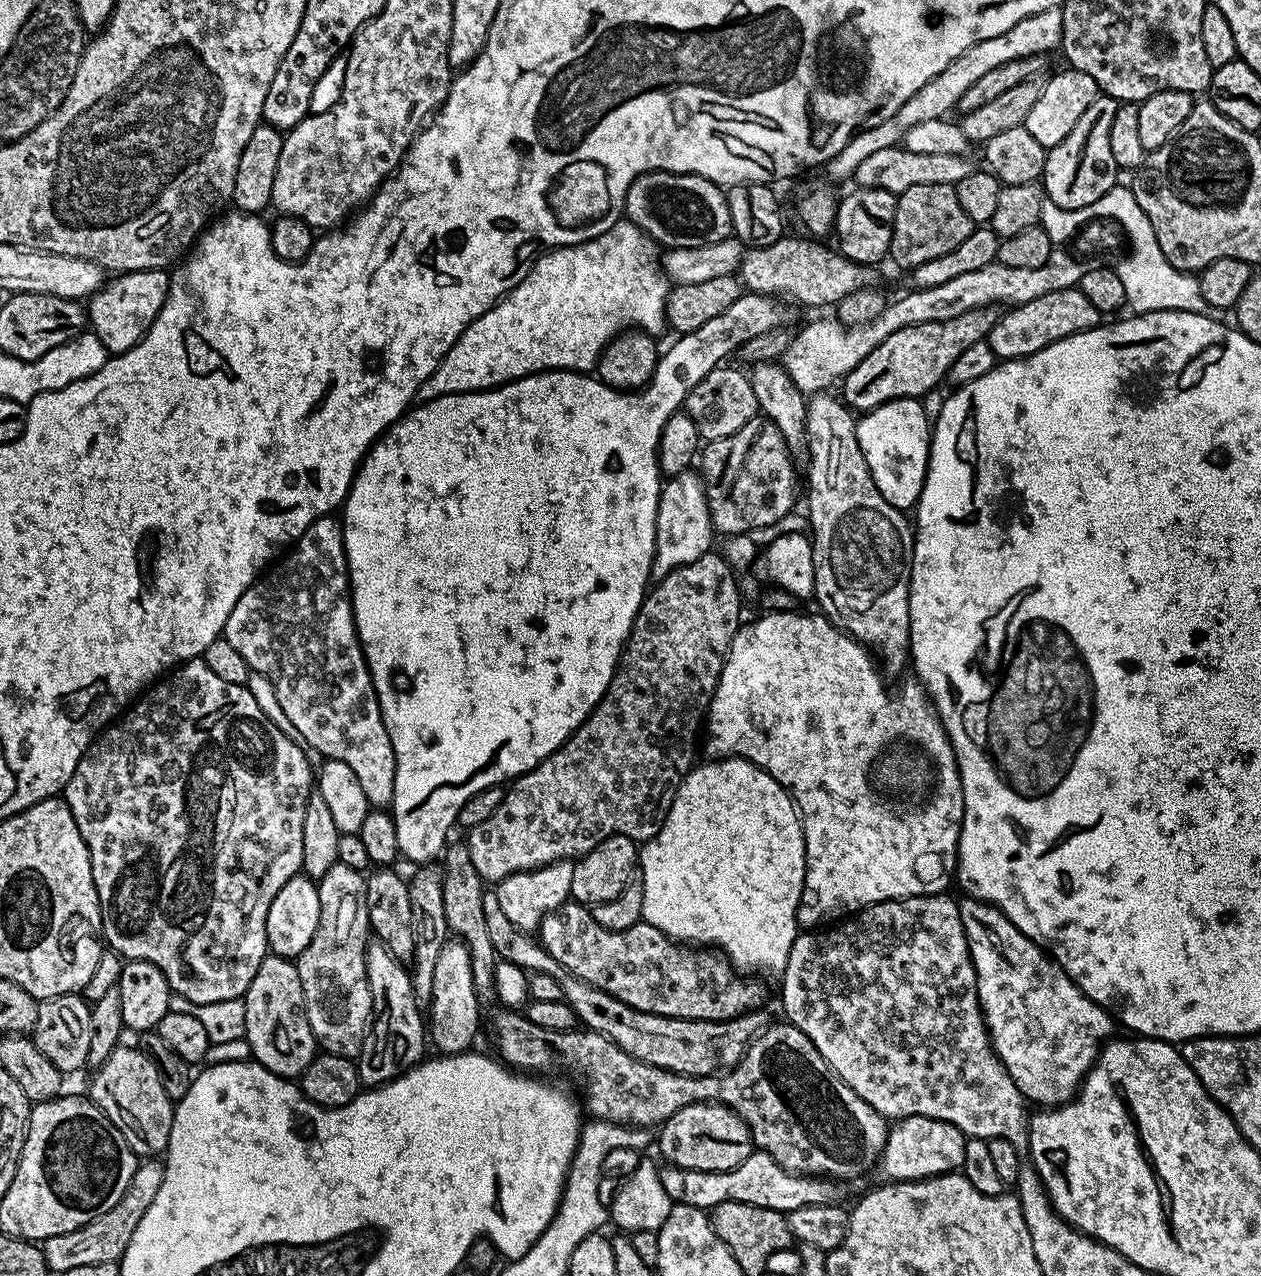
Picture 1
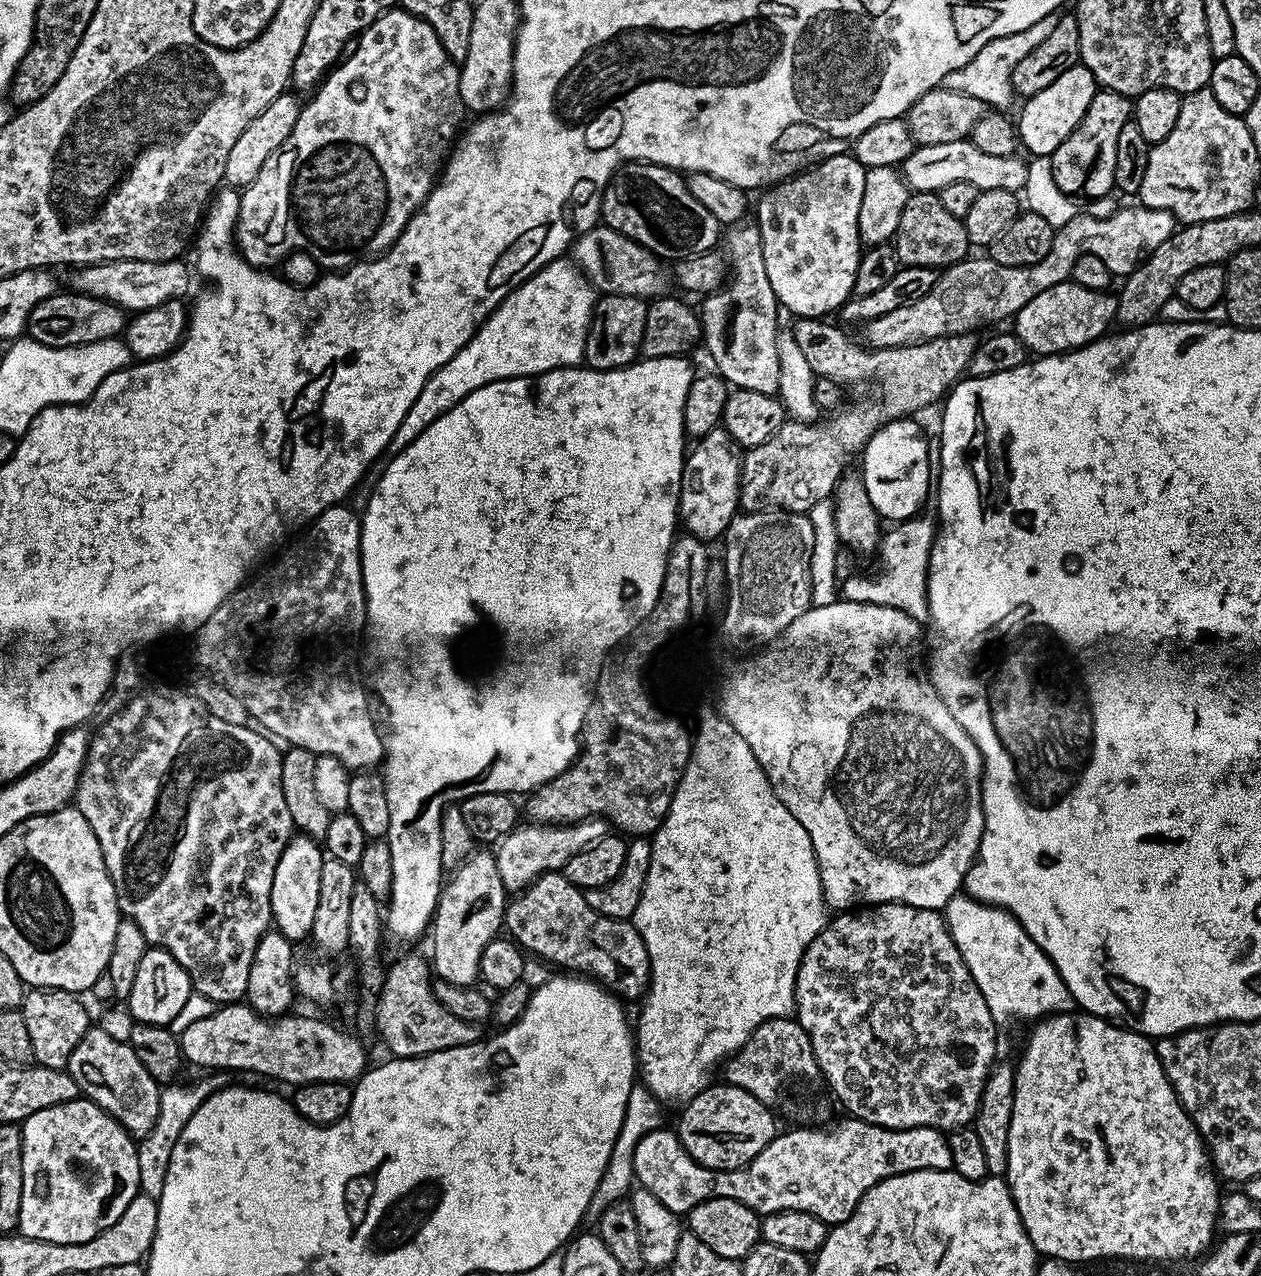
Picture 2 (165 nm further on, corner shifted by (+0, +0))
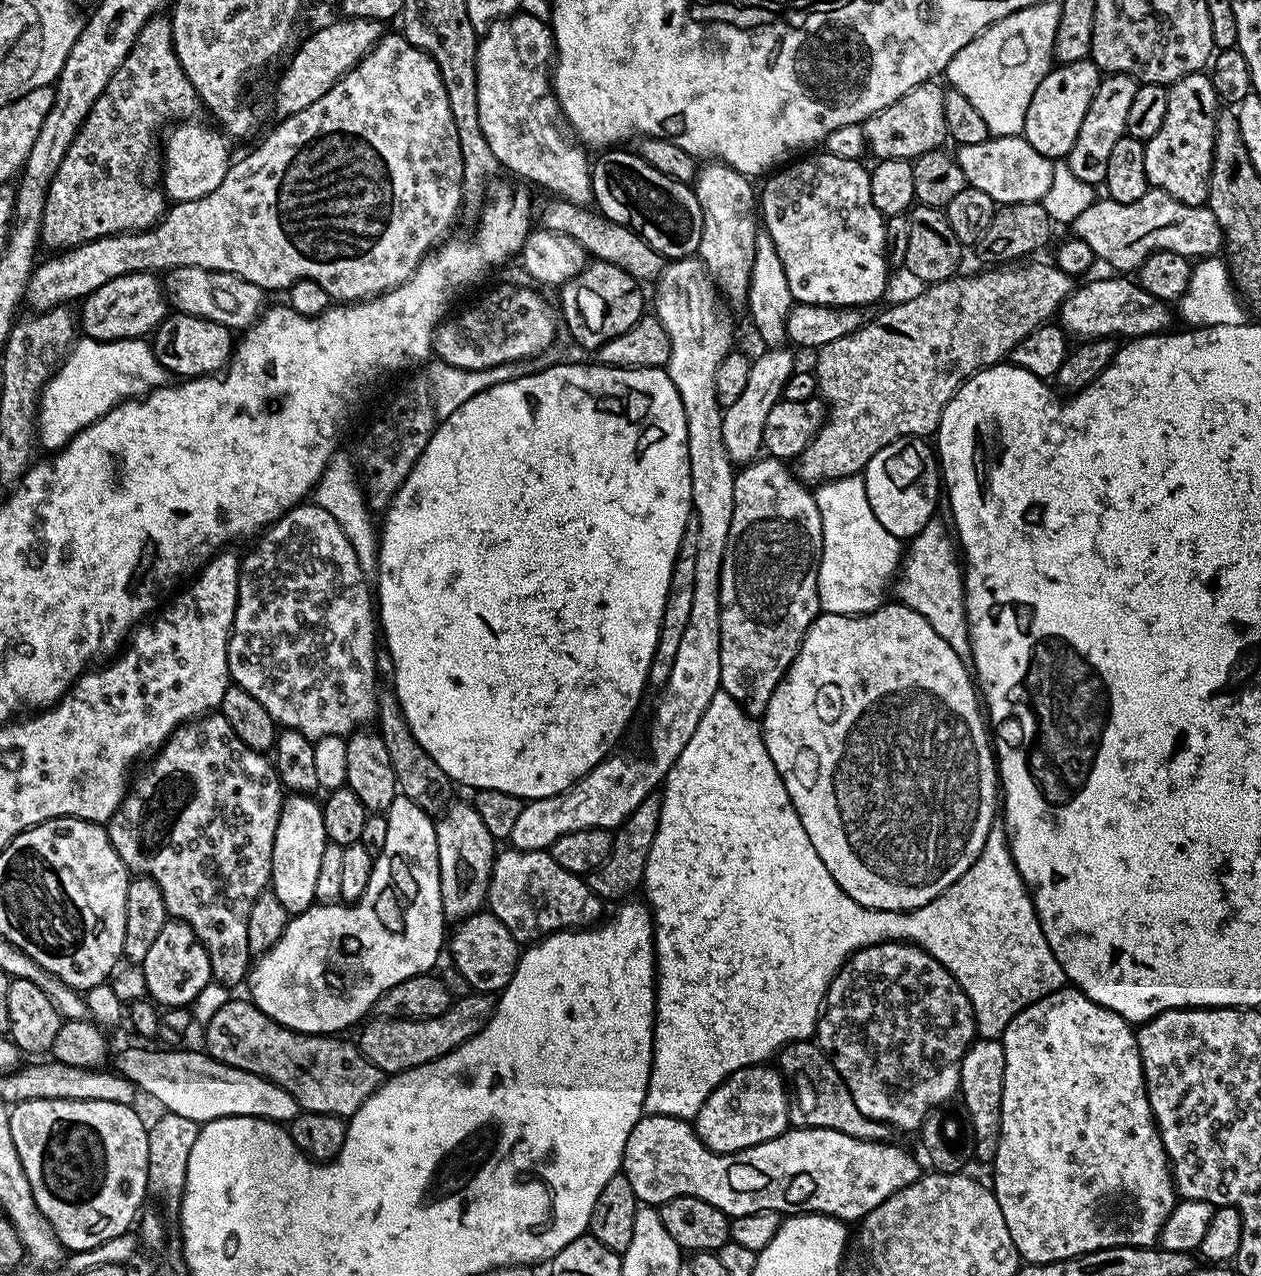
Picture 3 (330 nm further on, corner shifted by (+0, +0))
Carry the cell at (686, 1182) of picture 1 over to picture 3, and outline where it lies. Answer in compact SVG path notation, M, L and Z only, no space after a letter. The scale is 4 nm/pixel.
M645 1114L641 1116L640 1121L636 1123L634 1130L630 1130L630 1138L624 1147L622 1175L630 1182L630 1186L634 1186L634 1194L636 1195L637 1201L643 1202L648 1206L659 1206L666 1203L667 1200L673 1200L679 1196L693 1196L694 1198L702 1198L702 1202L710 1202L710 1206L718 1206L718 1210L722 1210L729 1218L741 1216L742 1214L754 1214L762 1210L770 1210L771 1212L779 1212L781 1214L819 1212L821 1216L832 1216L836 1220L859 1222L870 1214L870 1210L882 1206L882 1202L886 1202L886 1198L898 1194L906 1186L910 1186L914 1181L920 1179L922 1169L920 1169L919 1162L916 1161L906 1149L899 1148L896 1142L850 1138L850 1134L842 1134L838 1130L826 1130L825 1128L789 1127L788 1131L781 1134L778 1138L767 1140L758 1146L750 1146L741 1152L717 1154L709 1150L708 1147L697 1138L693 1125L689 1123L689 1121L679 1120L673 1116L654 1116Z

